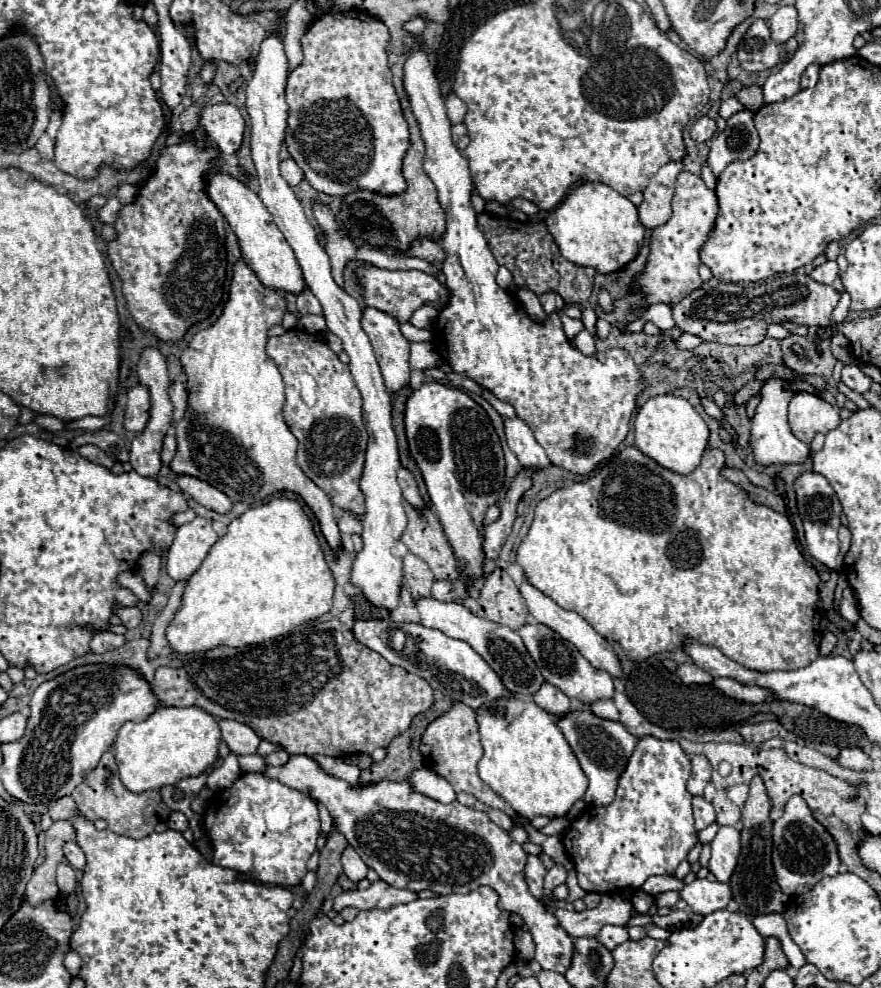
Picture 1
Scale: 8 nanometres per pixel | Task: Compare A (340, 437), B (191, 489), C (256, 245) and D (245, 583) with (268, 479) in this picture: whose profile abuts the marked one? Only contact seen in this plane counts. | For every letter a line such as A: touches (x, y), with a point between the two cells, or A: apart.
A: touches (289, 427)
B: touches (209, 484)
C: touches (259, 279)
D: touches (259, 503)

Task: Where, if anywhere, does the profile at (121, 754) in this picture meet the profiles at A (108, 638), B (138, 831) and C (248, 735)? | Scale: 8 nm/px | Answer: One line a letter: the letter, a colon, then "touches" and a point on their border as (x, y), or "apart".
A: apart
B: touches (121, 779)
C: touches (220, 730)

